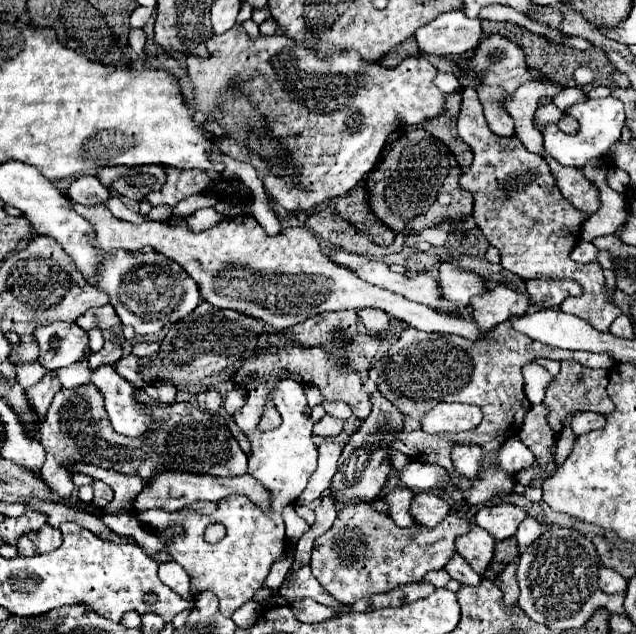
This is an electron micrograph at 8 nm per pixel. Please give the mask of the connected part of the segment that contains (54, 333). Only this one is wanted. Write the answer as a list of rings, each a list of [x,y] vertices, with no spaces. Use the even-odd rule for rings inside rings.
[[[67,321],[37,327],[35,337],[41,349],[37,361],[49,371],[75,363],[89,345],[87,331],[81,329],[77,323]]]

